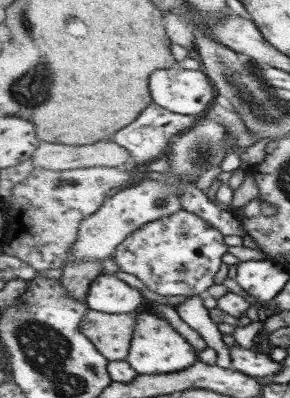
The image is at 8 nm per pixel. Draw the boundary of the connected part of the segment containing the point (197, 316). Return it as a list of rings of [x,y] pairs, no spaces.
[[[191,295],[177,304],[174,310],[183,322],[188,323],[191,329],[195,329],[203,337],[207,348],[211,347],[217,351],[217,367],[230,369],[233,365],[231,347],[225,345],[223,335],[212,321],[210,309],[203,305],[203,298],[204,295]]]

